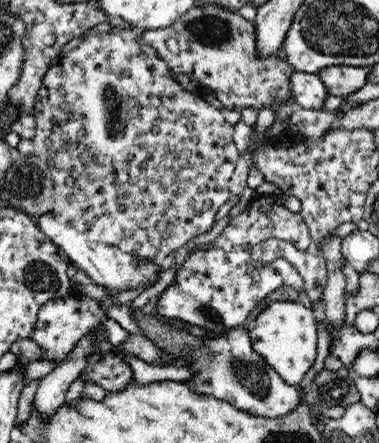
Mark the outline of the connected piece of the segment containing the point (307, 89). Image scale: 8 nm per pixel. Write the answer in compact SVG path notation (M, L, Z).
M294 70L289 80L291 96L297 108L320 109L329 91L318 73L309 74Z

